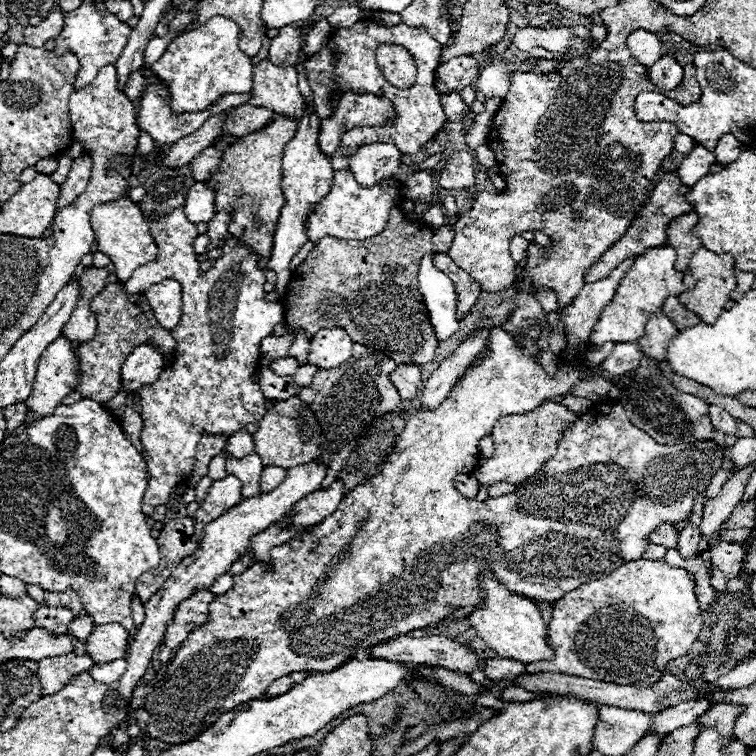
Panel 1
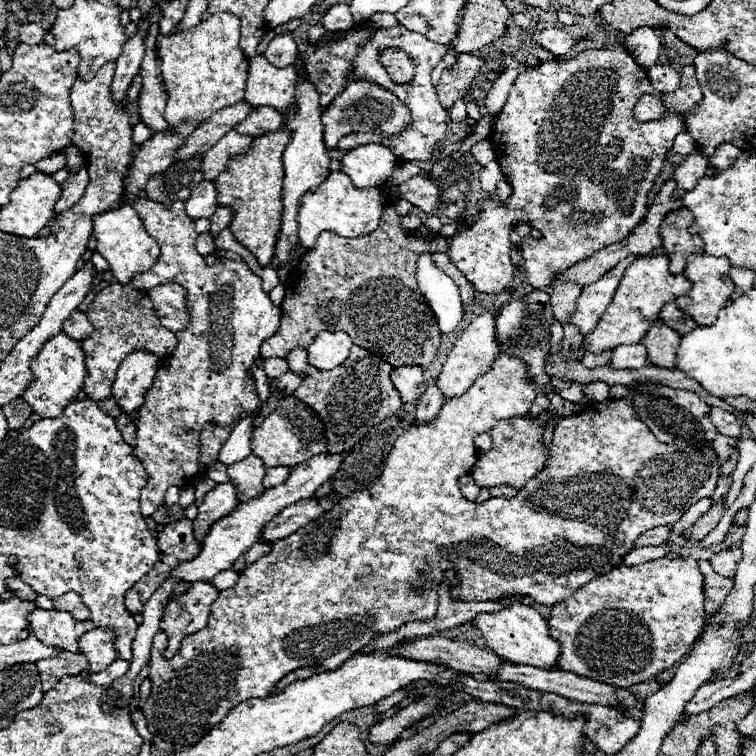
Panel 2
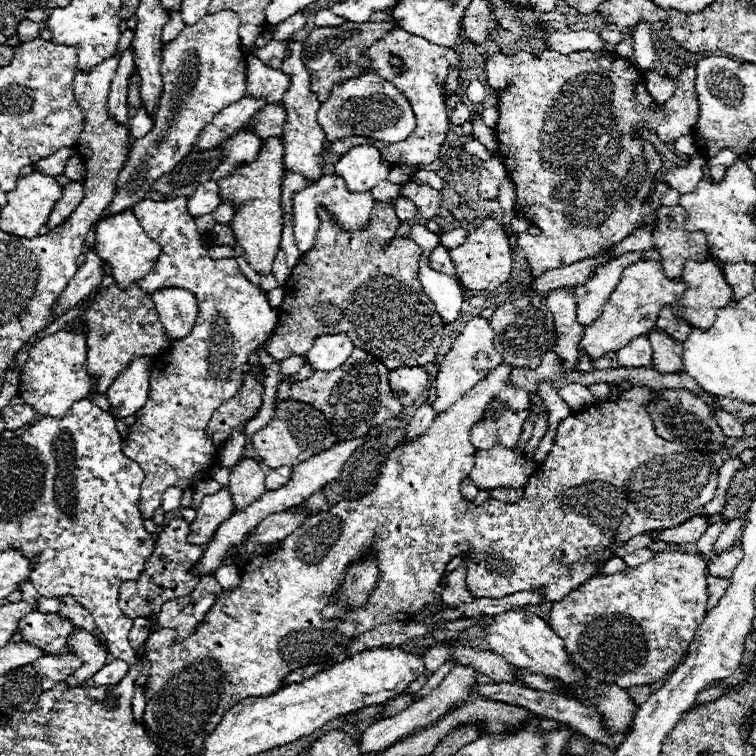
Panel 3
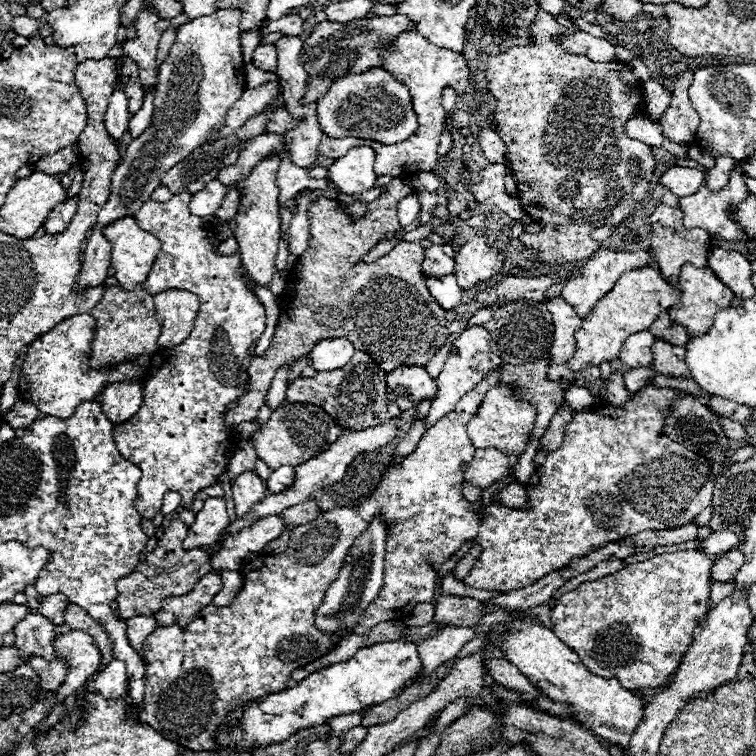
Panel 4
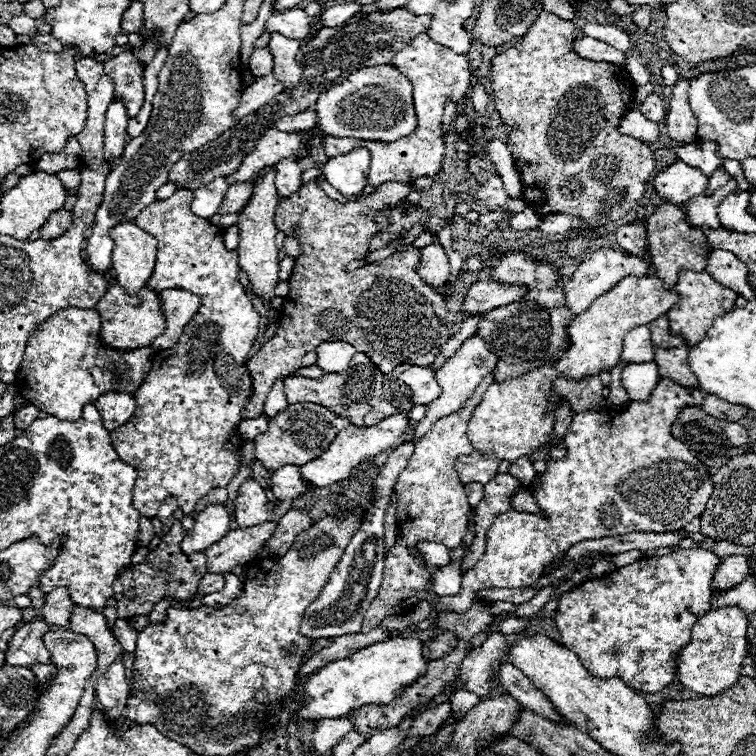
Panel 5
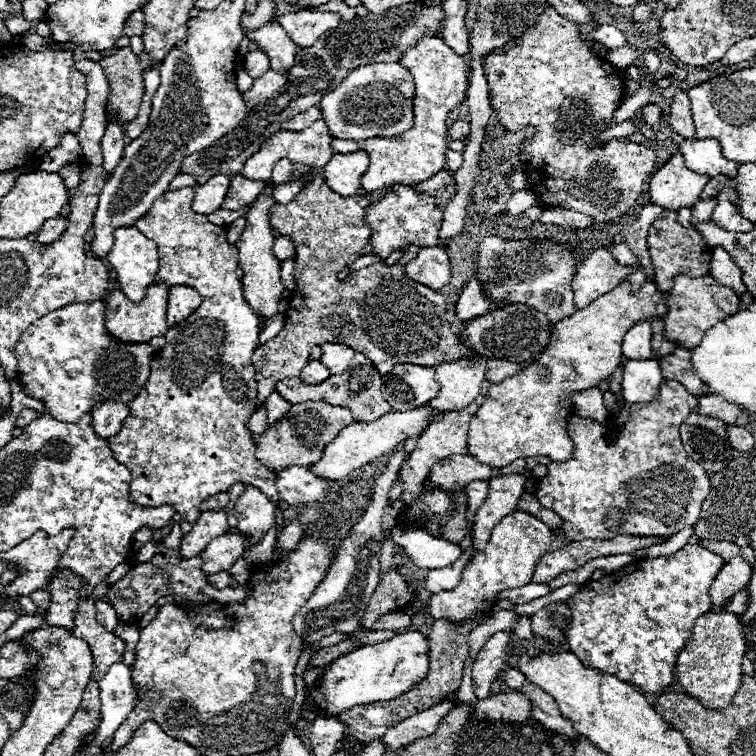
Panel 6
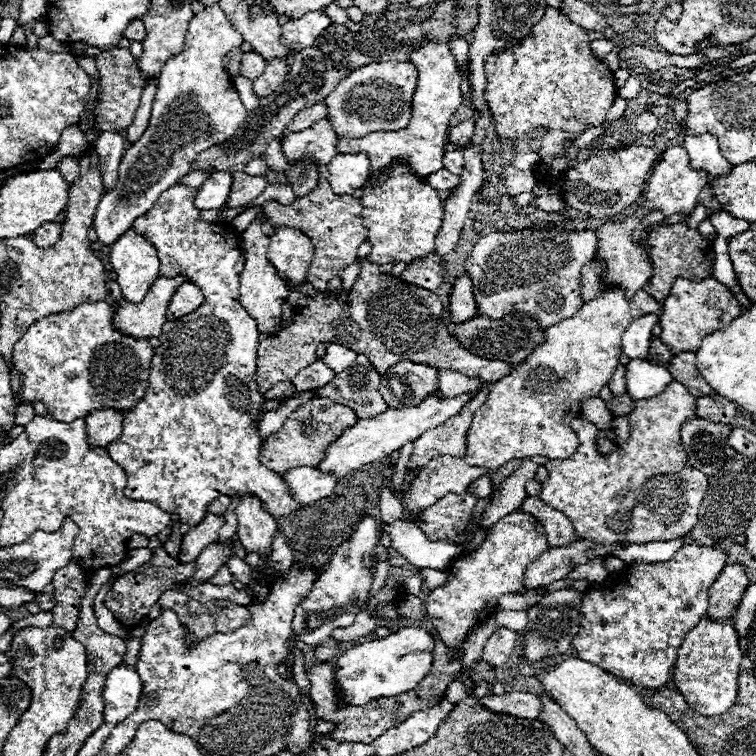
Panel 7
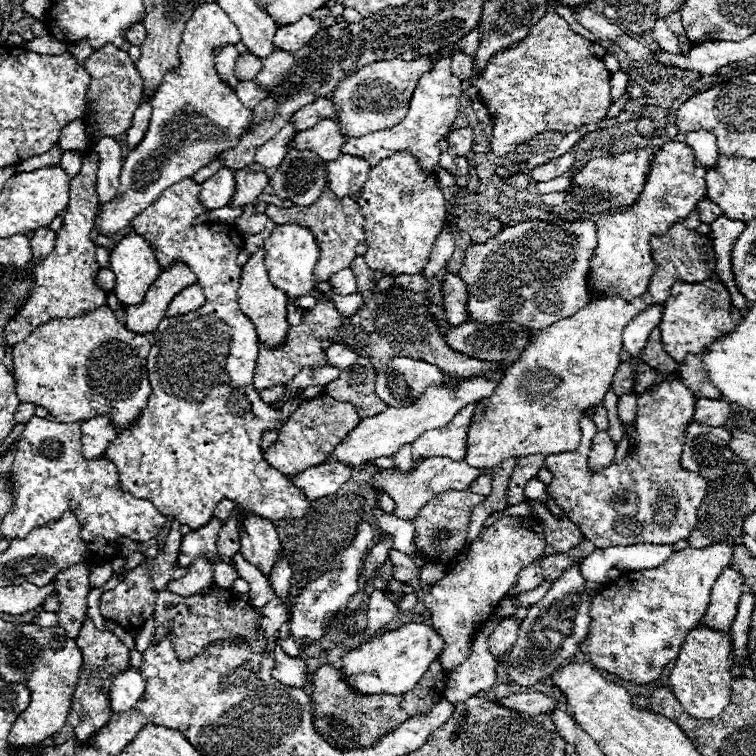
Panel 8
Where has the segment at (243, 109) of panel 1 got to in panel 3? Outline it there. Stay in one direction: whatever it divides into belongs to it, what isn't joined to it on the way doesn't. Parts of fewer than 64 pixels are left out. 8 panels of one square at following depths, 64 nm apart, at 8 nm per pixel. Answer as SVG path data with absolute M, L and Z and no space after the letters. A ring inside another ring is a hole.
M266 104L252 120L248 126L256 126L256 134L260 138L270 138L270 136L282 136L284 124L286 124L286 112L282 106L276 104Z

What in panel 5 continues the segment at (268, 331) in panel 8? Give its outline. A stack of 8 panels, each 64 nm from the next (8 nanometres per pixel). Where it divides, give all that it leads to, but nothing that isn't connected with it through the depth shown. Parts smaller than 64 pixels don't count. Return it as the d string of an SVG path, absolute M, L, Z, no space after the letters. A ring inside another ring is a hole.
M268 168L266 176L254 180L254 194L250 202L240 212L238 228L240 228L240 242L238 242L238 254L240 254L240 268L246 272L250 280L250 288L264 306L268 306L274 300L274 290L278 286L278 246L276 246L276 224L274 224L274 212L278 206L278 190L274 186L274 168Z

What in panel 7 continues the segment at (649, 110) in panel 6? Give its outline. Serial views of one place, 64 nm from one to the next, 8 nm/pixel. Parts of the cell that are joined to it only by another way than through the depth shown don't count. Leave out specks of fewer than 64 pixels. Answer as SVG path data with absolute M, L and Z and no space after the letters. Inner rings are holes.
M644 112L638 116L636 120L636 130L642 132L642 134L650 134L658 128L658 118L652 114L652 112Z

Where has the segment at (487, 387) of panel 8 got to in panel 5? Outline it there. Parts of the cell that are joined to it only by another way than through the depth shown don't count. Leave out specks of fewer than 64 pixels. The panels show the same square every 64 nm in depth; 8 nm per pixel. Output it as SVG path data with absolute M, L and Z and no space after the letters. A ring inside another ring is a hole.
M402 412L384 418L382 422L374 424L374 426L354 426L354 424L348 424L330 442L330 446L326 448L326 452L320 458L316 458L316 460L300 466L300 472L316 488L334 484L338 480L344 480L350 474L350 468L356 468L356 464L362 464L366 458L372 458L372 456L376 456L376 454L380 454L384 450L396 448L400 444L400 440L402 440L402 434L406 434L408 430L410 430L410 418L408 418L408 414L402 414Z

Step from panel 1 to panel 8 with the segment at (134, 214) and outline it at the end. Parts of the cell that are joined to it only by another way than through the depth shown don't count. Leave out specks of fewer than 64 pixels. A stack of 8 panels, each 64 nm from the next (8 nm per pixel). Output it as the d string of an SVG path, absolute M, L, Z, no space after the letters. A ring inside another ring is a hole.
M134 232L118 240L108 264L116 276L116 296L124 306L140 304L162 272L148 242Z

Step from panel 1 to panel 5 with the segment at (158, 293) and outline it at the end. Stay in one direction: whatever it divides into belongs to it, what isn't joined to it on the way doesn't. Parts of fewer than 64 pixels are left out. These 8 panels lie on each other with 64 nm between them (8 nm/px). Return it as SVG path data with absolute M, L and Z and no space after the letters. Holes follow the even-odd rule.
M168 288L160 292L162 310L166 316L166 332L158 336L152 344L152 348L162 350L176 344L176 338L182 334L184 324L198 312L200 308L200 296L182 290L182 288Z

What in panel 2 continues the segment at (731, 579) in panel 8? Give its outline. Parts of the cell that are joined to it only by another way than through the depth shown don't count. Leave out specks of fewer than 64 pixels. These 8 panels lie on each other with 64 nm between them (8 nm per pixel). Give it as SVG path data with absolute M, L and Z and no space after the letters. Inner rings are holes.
M728 548L728 550L720 550L712 556L710 564L712 570L724 578L734 578L736 572L736 564L742 560L742 550L740 548Z

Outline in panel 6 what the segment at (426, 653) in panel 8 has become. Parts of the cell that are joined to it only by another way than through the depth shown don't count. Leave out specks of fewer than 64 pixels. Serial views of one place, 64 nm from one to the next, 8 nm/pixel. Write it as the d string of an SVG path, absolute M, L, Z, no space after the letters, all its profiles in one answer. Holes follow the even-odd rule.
M416 630L396 634L386 642L364 644L326 666L326 674L320 686L310 688L312 704L322 712L340 714L360 704L398 698L428 674L428 652L428 638Z

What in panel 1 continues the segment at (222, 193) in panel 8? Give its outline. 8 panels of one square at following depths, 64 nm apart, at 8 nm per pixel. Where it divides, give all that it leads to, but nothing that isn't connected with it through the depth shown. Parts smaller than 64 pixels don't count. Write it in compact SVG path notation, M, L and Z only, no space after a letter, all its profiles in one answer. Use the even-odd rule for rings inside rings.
M196 182L184 202L184 214L190 222L208 222L214 214L214 190L210 190L204 182Z

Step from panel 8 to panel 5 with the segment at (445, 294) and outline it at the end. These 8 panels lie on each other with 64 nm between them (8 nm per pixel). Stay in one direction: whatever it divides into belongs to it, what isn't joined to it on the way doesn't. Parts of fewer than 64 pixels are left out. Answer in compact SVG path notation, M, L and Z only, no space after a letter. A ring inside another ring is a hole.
M478 280L470 286L468 294L464 296L462 312L470 316L486 314L494 308L500 308L518 300L520 296L522 296L522 290L516 286L504 286L490 280Z

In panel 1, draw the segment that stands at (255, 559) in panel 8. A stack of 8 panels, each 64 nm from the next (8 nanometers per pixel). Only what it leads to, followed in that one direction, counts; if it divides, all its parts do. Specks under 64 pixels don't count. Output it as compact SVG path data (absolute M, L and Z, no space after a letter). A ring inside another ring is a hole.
M248 454L242 460L234 460L228 458L226 460L226 472L232 476L238 476L242 480L242 496L244 498L252 498L258 496L260 490L260 476L262 476L264 464L260 460L258 454Z

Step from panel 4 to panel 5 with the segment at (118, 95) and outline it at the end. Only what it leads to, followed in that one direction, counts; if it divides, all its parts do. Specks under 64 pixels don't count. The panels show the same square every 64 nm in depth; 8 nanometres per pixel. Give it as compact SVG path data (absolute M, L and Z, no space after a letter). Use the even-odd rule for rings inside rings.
M114 100L108 106L106 112L106 124L104 124L104 154L108 164L112 166L116 158L122 156L124 146L126 146L126 126L128 126L128 114L126 108L120 100Z

